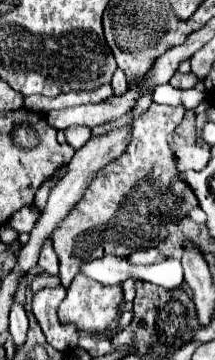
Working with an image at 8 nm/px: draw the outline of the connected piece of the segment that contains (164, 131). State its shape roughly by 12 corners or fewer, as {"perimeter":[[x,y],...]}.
{"perimeter":[[152,104],[52,234],[62,286],[198,208]]}

